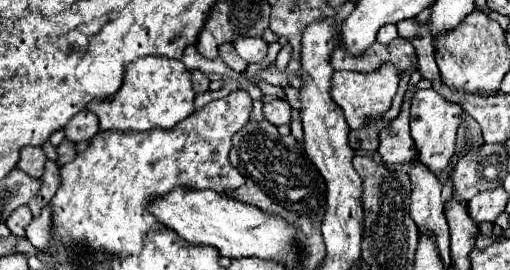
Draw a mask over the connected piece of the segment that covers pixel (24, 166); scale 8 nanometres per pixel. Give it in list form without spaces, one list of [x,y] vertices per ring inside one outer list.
[[[24,147],[20,153],[20,161],[18,161],[18,169],[22,169],[24,173],[28,173],[30,177],[40,179],[44,173],[44,165],[46,165],[48,157],[44,153],[42,147]]]

